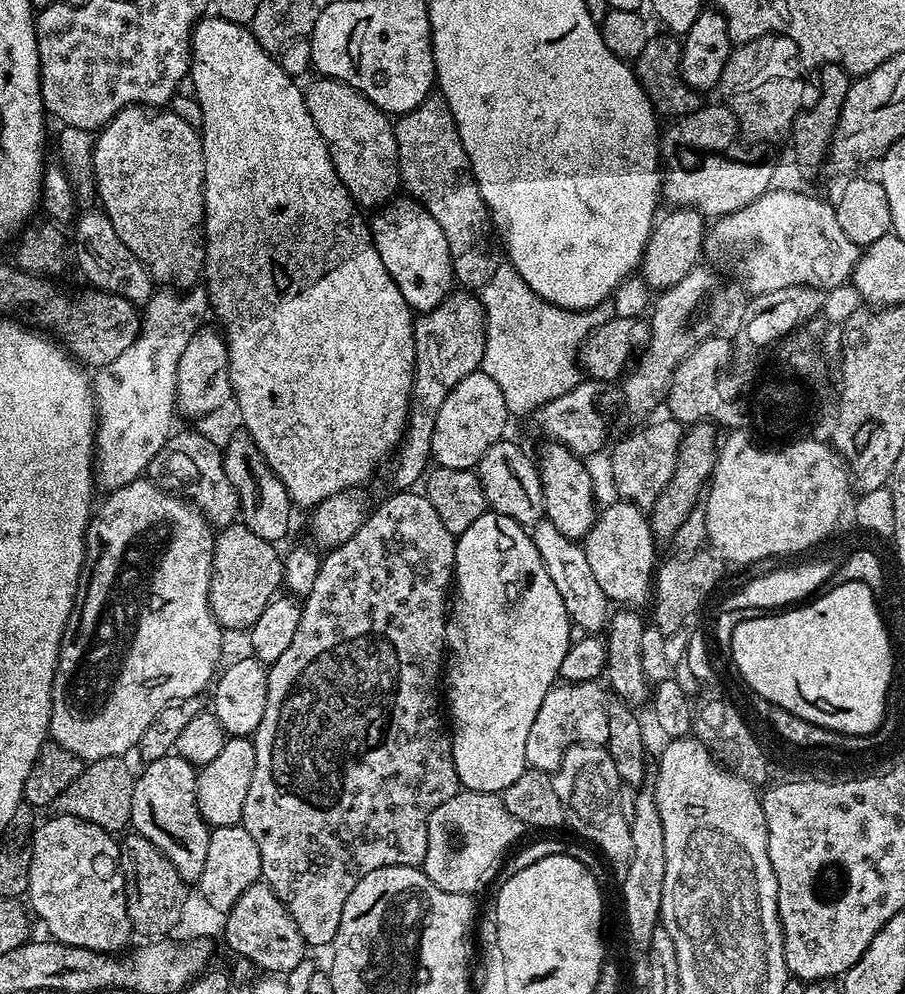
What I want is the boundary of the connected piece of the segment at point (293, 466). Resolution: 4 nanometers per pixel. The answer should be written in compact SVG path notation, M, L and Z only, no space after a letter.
M215 14L205 15L196 21L192 30L192 46L190 49L190 75L193 82L194 97L198 106L202 108L204 115L204 124L202 127L202 139L204 142L204 270L202 273L203 283L206 285L208 302L214 316L220 319L219 327L222 329L222 335L225 342L228 343L228 365L230 366L230 382L232 383L232 399L235 400L238 410L242 414L242 428L248 433L249 438L258 446L262 458L278 474L282 486L290 494L293 505L297 509L305 508L311 510L317 504L322 503L326 498L330 498L339 492L359 489L359 484L364 484L376 472L376 467L384 459L391 457L397 451L398 445L404 439L404 427L408 425L408 407L412 401L412 379L416 373L416 343L414 342L414 313L409 308L406 298L402 298L402 290L390 278L386 266L382 266L382 258L378 258L378 250L372 241L369 221L365 213L361 211L352 195L342 186L338 174L334 170L334 162L328 157L326 142L322 142L322 134L318 134L318 126L310 118L310 110L304 101L304 92L299 88L297 81L288 76L280 65L279 59L273 53L268 52L254 38L251 27L226 22L221 16Z

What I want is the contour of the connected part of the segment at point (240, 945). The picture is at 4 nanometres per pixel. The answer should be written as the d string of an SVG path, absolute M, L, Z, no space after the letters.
M258 882L254 886L250 886L250 890L246 890L242 894L242 898L238 898L238 902L234 902L234 906L223 917L224 920L224 940L228 943L228 948L236 956L241 956L244 960L249 960L252 964L257 964L263 971L268 974L284 974L280 972L292 972L304 960L304 951L306 945L302 938L302 934L298 930L298 922L294 922L294 918L290 918L290 910L286 910L286 906L278 898L278 894L274 894L274 890L270 890L270 886L263 882Z

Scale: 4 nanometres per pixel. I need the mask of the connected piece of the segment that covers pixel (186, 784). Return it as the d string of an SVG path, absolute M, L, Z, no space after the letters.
M169 754L143 765L132 795L130 824L135 835L154 842L185 882L199 881L202 866L206 866L206 846L210 846L210 829L198 810L196 774L197 769L186 758Z

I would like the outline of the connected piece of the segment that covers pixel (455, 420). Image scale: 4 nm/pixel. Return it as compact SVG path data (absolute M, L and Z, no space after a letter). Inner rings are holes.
M482 370L466 374L450 394L446 394L446 402L442 402L442 410L438 410L438 418L434 418L434 442L432 443L432 460L441 468L475 469L481 458L494 446L494 442L505 439L504 427L510 420L506 399L502 390Z

